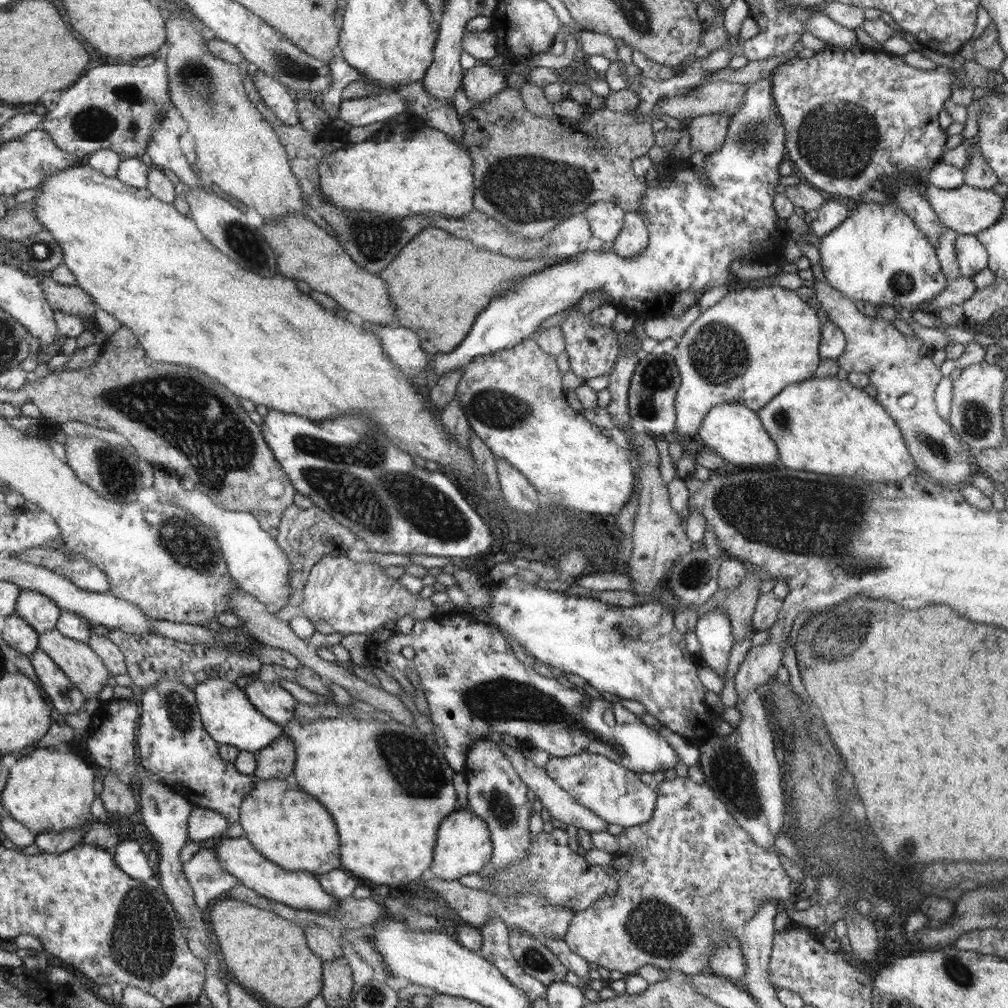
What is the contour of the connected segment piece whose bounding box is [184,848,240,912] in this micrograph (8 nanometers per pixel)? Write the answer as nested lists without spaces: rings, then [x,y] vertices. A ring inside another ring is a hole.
[[[212,848],[198,850],[190,861],[184,863],[185,878],[194,892],[201,912],[206,910],[208,903],[238,886],[240,881],[222,869],[218,855]]]

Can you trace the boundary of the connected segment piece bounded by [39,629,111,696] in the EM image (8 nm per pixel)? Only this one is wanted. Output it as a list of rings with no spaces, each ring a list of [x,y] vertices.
[[[59,630],[45,632],[39,637],[39,648],[50,655],[83,694],[95,696],[110,678],[110,671],[101,655],[88,643],[76,642]]]

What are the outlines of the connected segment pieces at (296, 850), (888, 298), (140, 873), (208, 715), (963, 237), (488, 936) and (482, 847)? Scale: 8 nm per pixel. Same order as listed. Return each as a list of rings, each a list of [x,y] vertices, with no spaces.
[[[271,778],[256,781],[252,792],[242,801],[238,823],[262,856],[286,871],[305,871],[320,876],[341,869],[338,856],[338,832],[326,808],[313,795],[289,779]]]
[[[894,198],[891,199],[891,203],[856,202],[850,218],[841,222],[832,233],[821,237],[817,249],[819,250],[818,263],[825,281],[854,302],[864,301],[879,308],[883,305],[891,305],[905,312],[908,309],[917,308],[922,302],[935,299],[948,284],[940,268],[936,247],[913,218],[904,214]]]
[[[124,840],[115,848],[114,860],[125,874],[131,878],[146,883],[149,878],[156,876],[156,868],[150,866],[148,855],[143,852],[138,842]]]
[[[209,678],[193,688],[197,697],[205,731],[218,743],[241,751],[256,753],[276,741],[282,734],[280,724],[257,710],[242,689],[243,682],[230,682],[224,678]]]
[[[961,234],[954,243],[959,274],[973,277],[987,267],[988,253],[985,246],[976,238],[976,235]]]
[[[496,915],[495,917],[492,917],[482,928],[481,928],[481,935],[482,935],[482,948],[478,951],[479,955],[484,956],[485,959],[488,959],[490,963],[492,963],[494,966],[497,967],[498,970],[501,971],[502,974],[505,975],[506,978],[509,979],[510,982],[513,983],[514,986],[521,987],[522,990],[525,991],[526,994],[528,994],[528,997],[530,998],[530,1001],[532,1001],[532,1006],[533,1006],[533,1001],[536,1001],[537,998],[546,998],[546,992],[548,992],[548,988],[546,988],[545,983],[540,982],[539,980],[536,980],[536,978],[530,976],[530,974],[526,974],[521,965],[517,962],[516,959],[513,958],[513,952],[512,948],[509,946],[509,927],[507,924],[498,916]]]
[[[468,809],[454,811],[454,814],[450,814],[441,823],[434,861],[430,865],[431,876],[446,881],[458,881],[458,879],[466,877],[468,874],[481,873],[484,870],[484,866],[490,864],[492,861],[492,855],[493,840],[492,832],[489,830],[489,824]]]

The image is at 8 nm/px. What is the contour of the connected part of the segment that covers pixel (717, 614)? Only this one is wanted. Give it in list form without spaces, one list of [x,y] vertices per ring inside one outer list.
[[[712,609],[697,620],[695,633],[701,644],[703,662],[715,670],[720,678],[728,679],[730,651],[735,644],[732,627],[724,609]]]

